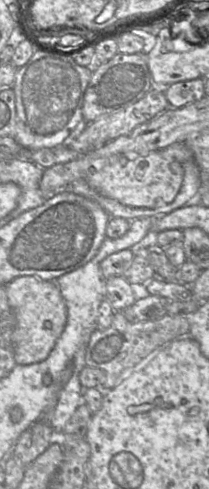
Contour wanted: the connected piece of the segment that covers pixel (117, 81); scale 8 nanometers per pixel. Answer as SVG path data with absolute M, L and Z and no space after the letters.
M118 52L110 60L93 66L83 98L83 118L87 123L91 123L102 115L126 108L142 98L152 88L153 80L147 64L147 54Z

